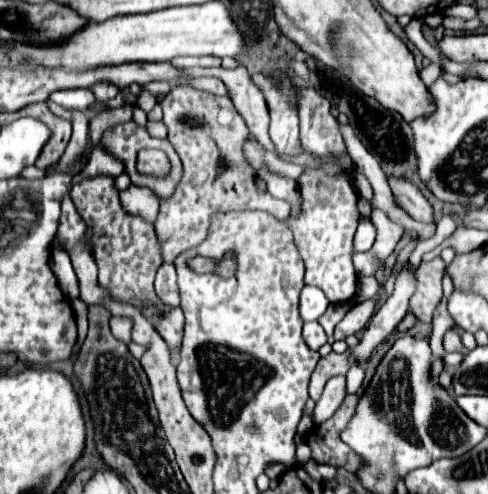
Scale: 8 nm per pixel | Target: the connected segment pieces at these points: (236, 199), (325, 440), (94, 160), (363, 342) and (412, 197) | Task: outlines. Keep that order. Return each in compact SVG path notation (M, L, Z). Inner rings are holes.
M172 87L172 91L160 99L160 105L164 111L164 125L168 127L170 143L184 165L180 185L176 187L174 195L160 205L156 221L156 233L164 261L172 263L178 253L198 245L206 237L210 215L216 211L262 209L274 217L290 215L290 205L286 201L272 197L268 191L260 191L256 169L244 155L248 127L228 97L218 97L192 87Z
M348 395L342 401L342 407L328 421L314 427L306 435L306 443L312 447L312 459L328 465L344 465L350 471L356 471L360 467L360 457L354 455L354 451L350 451L350 447L340 439L340 431L354 415L356 403L358 395Z
M96 147L90 153L84 169L78 175L72 177L72 185L80 183L84 179L92 179L96 175L114 175L114 177L118 177L118 175L122 175L122 171L124 171L124 167L122 167L120 161L116 161L112 155L108 155L108 153L104 153Z
M406 265L404 271L396 279L394 293L372 315L372 319L368 321L366 329L360 335L358 345L350 347L350 359L358 363L366 363L368 357L396 331L398 323L408 313L408 301L414 289L416 289L416 279L414 279L414 273L410 273L410 267Z
M390 179L392 193L396 201L402 205L402 209L416 221L432 223L434 221L434 209L432 205L424 199L424 195L418 191L416 185L412 185L406 179Z

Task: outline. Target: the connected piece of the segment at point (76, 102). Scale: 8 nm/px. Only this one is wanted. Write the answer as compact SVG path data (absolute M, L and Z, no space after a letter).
M64 89L64 91L54 91L50 97L54 103L62 105L64 109L76 109L76 111L86 111L94 103L94 95L90 89Z

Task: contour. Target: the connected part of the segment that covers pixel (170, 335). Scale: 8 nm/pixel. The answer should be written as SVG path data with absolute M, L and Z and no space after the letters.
M176 307L172 311L164 311L162 317L152 319L152 325L156 325L158 333L162 335L162 339L168 343L170 349L180 347L182 341L182 327L184 327L184 315L182 309Z

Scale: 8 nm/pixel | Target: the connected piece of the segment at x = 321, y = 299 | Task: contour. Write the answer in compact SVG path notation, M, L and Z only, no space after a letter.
M304 287L302 295L300 295L300 317L304 323L308 321L318 321L326 307L328 307L328 299L326 295L318 289L318 287Z

